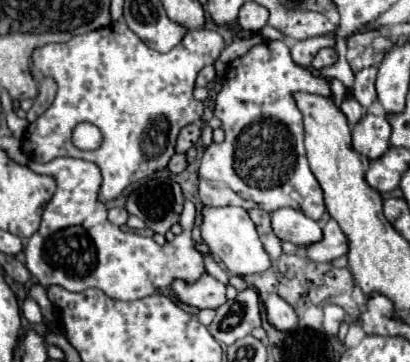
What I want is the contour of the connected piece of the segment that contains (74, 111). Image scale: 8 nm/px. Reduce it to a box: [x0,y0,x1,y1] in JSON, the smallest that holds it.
[23,20,225,202]

